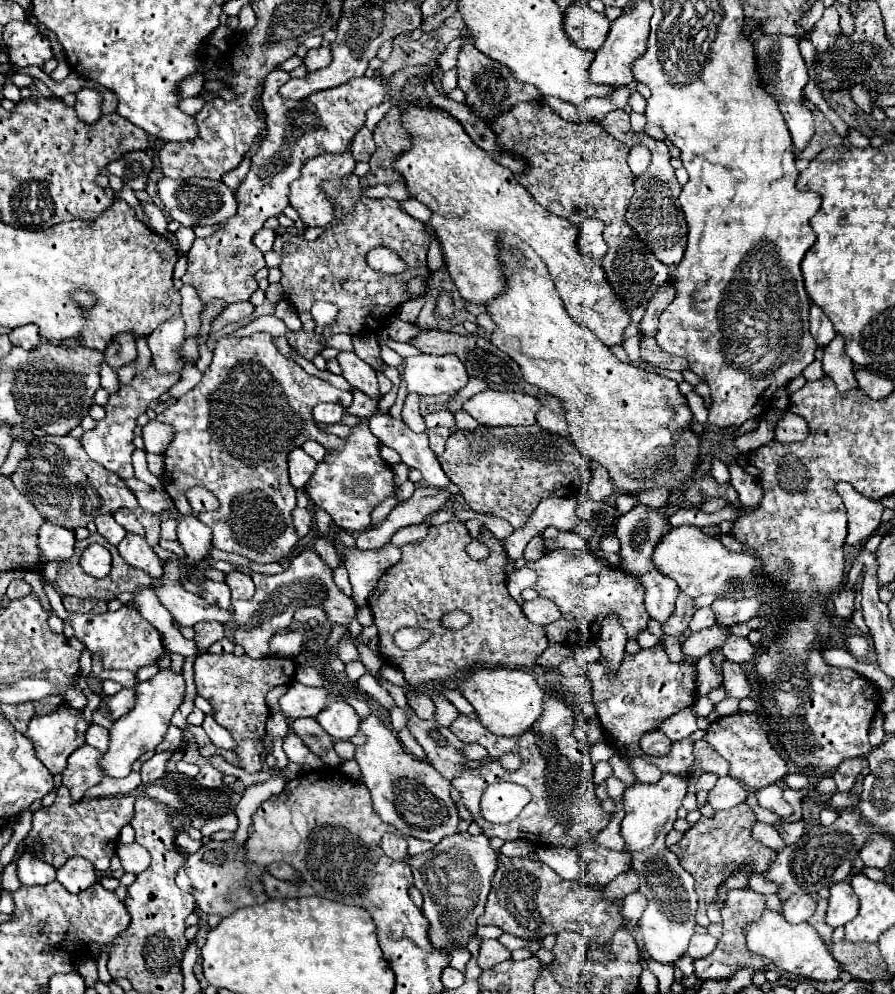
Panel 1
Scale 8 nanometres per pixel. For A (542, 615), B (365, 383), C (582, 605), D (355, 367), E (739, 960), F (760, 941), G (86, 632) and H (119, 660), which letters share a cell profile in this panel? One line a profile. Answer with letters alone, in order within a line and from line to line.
A
B D
C
E
F
G H

